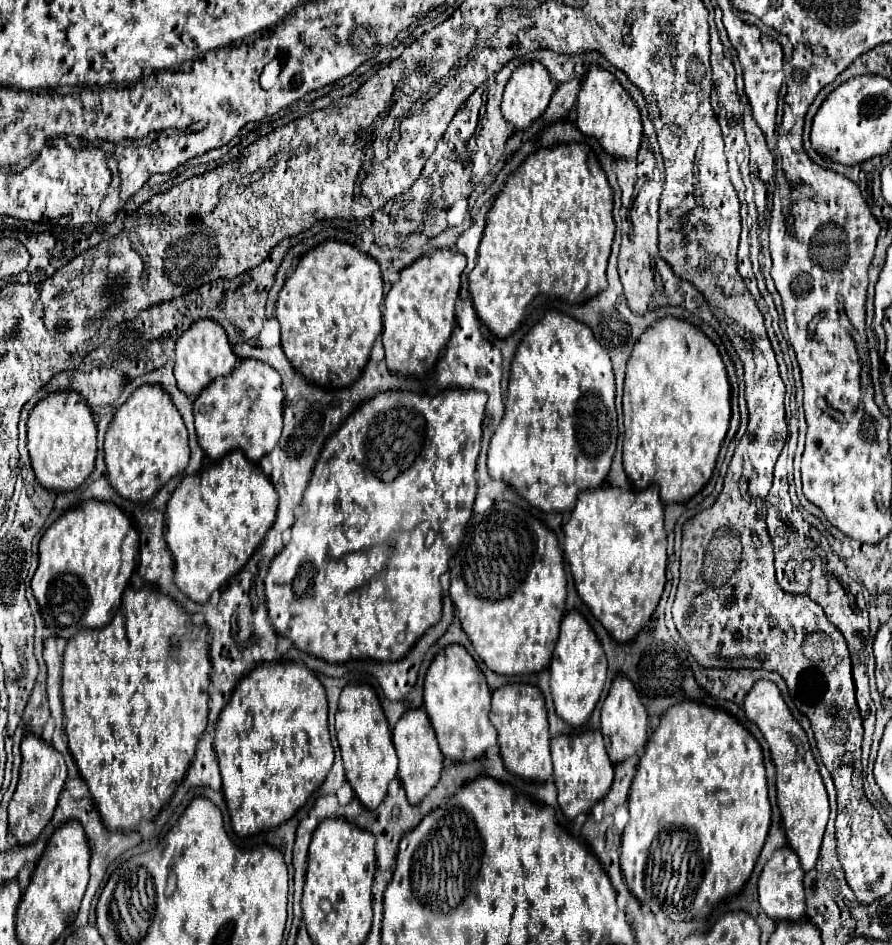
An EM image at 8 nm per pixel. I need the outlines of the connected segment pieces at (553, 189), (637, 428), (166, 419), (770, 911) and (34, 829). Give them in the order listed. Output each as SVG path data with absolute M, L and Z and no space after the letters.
M560 143L532 153L508 177L502 193L488 211L478 261L468 275L468 283L480 321L496 337L512 335L531 309L540 306L547 297L584 303L606 289L606 265L614 239L612 187L602 167L588 167L588 155L590 149L584 143Z
M666 317L648 327L628 359L624 379L624 471L634 489L658 485L662 503L694 497L712 477L730 423L730 383L716 345L692 323Z
M138 387L116 411L106 431L104 455L110 485L118 491L118 495L130 499L132 503L146 503L146 499L152 499L164 483L186 469L190 459L188 431L182 415L162 387Z
M790 847L778 849L772 855L772 859L768 861L768 865L764 867L764 871L760 875L760 881L758 881L760 905L772 921L776 921L776 923L778 921L796 923L804 917L806 903L804 903L804 883L802 883L802 879L804 879L804 869L800 867L798 855Z
M32 733L24 735L20 751L22 751L22 767L18 787L8 805L8 823L10 823L8 831L18 839L20 845L28 845L38 839L42 829L52 819L58 797L66 783L66 763L64 757L50 743Z

